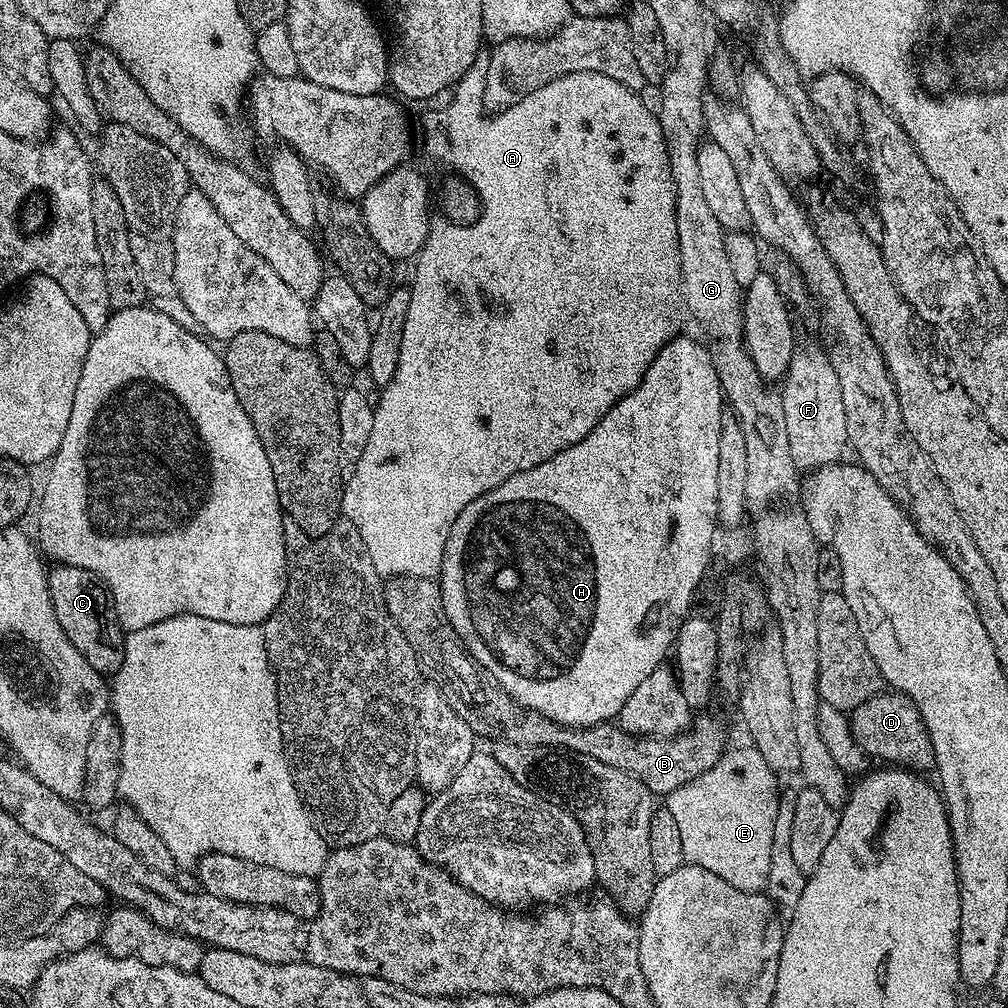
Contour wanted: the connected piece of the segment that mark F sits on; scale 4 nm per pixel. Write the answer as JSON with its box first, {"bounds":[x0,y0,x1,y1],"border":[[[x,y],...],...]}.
{"bounds":[782,343,849,470],"border":[[[797,343],[792,350],[790,366],[782,377],[782,410],[786,410],[786,438],[790,438],[790,458],[796,463],[797,469],[815,470],[827,464],[835,464],[849,447],[848,431],[846,430],[846,406],[842,406],[842,386],[838,386],[838,374],[834,374],[834,366],[828,361],[828,355],[819,343]]]}

